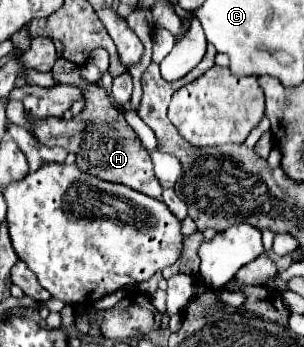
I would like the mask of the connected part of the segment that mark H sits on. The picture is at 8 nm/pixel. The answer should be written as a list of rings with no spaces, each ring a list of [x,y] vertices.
[[[61,58],[55,62],[51,74],[55,74],[55,78],[61,78],[61,84],[77,86],[81,90],[81,94],[85,94],[85,98],[83,98],[85,108],[81,110],[81,114],[73,116],[71,120],[65,120],[65,118],[37,120],[37,118],[33,118],[33,136],[49,148],[61,146],[67,152],[73,152],[77,156],[75,166],[81,172],[99,176],[101,180],[107,180],[107,182],[125,184],[151,198],[161,198],[163,188],[153,174],[153,162],[151,162],[149,150],[141,144],[135,130],[127,124],[123,112],[111,102],[109,94],[101,86],[101,82],[85,80],[81,76],[81,66],[73,66],[73,62],[67,62]]]

